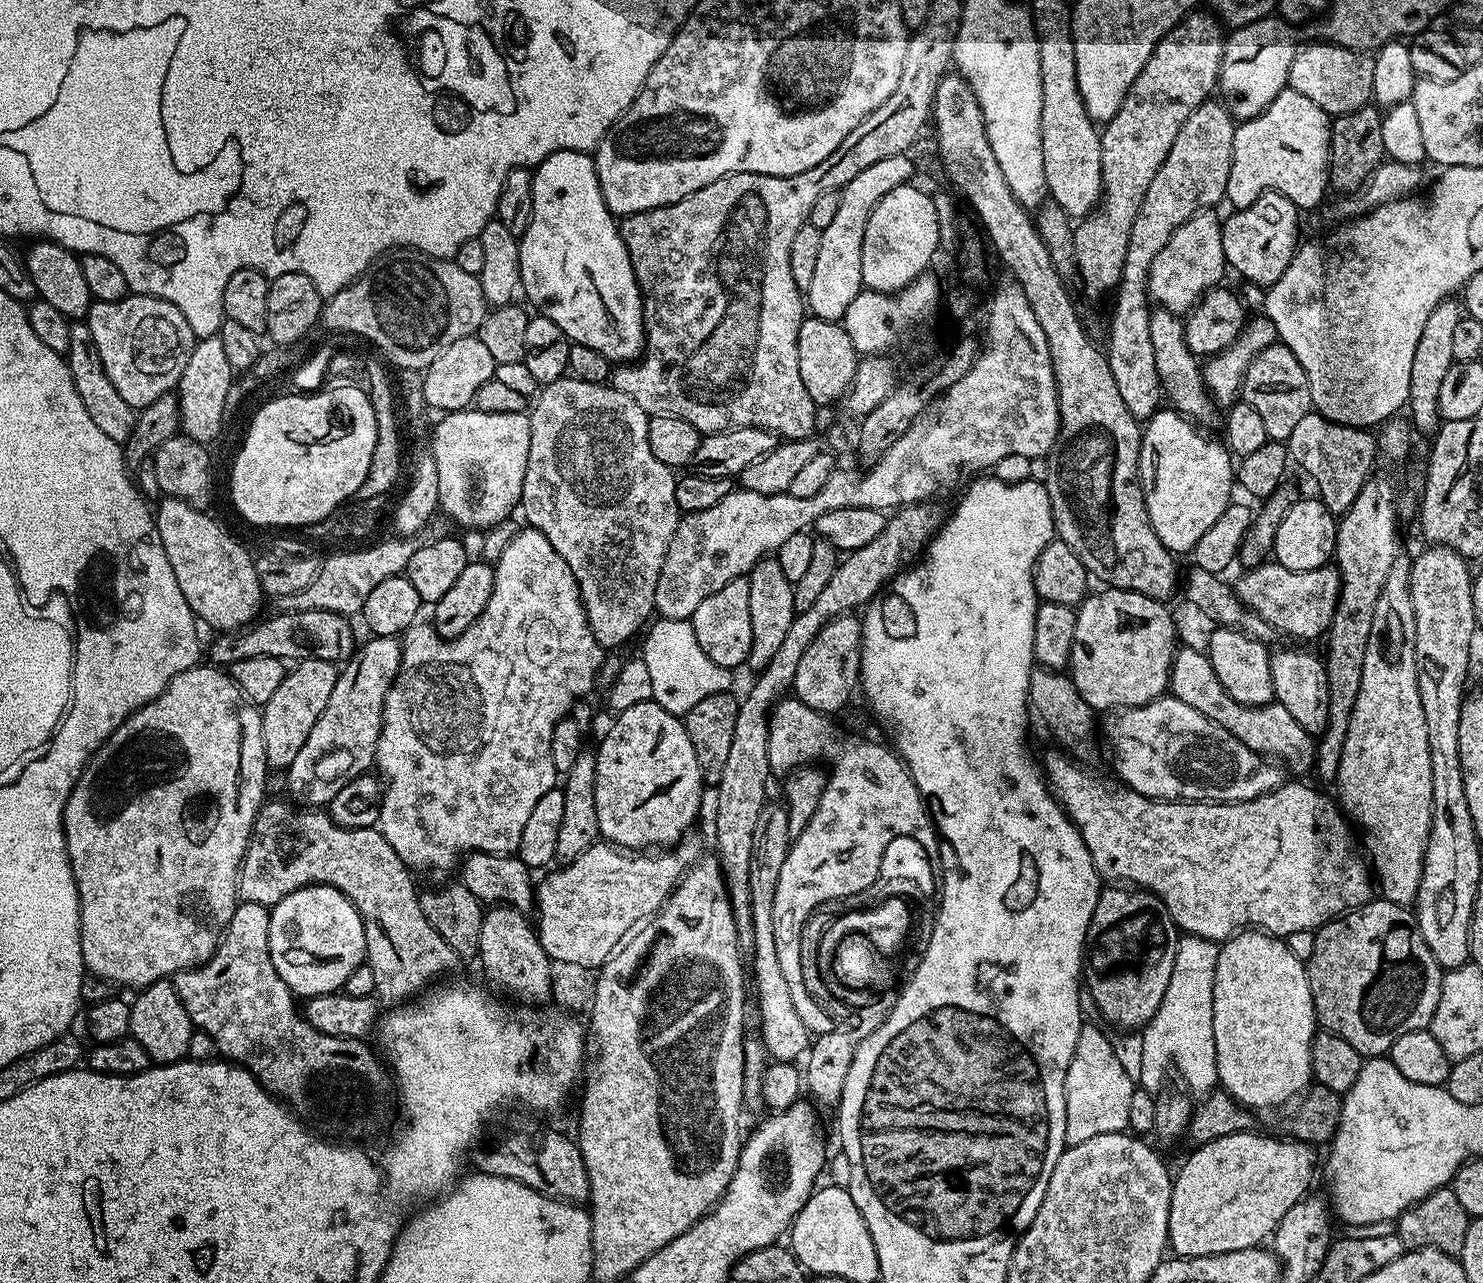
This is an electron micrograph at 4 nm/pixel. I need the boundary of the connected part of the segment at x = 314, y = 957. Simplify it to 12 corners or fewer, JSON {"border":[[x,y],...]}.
{"border":[[337,888],[271,905],[270,958],[297,997],[343,989],[364,923]]}

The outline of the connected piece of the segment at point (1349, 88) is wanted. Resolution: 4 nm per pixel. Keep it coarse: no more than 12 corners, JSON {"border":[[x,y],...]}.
{"border":[[1297,47],[1288,87],[1335,118],[1373,99],[1371,55]]}

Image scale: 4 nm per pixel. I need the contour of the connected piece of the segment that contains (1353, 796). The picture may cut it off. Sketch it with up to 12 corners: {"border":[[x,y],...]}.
{"border":[[1397,556],[1338,762],[1383,899],[1411,905],[1432,830],[1413,557]]}

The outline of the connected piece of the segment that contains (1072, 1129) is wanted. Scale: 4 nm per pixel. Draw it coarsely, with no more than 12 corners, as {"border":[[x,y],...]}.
{"border":[[1085,1023],[1066,1070],[1065,1145],[1128,1128],[1134,1080]]}

